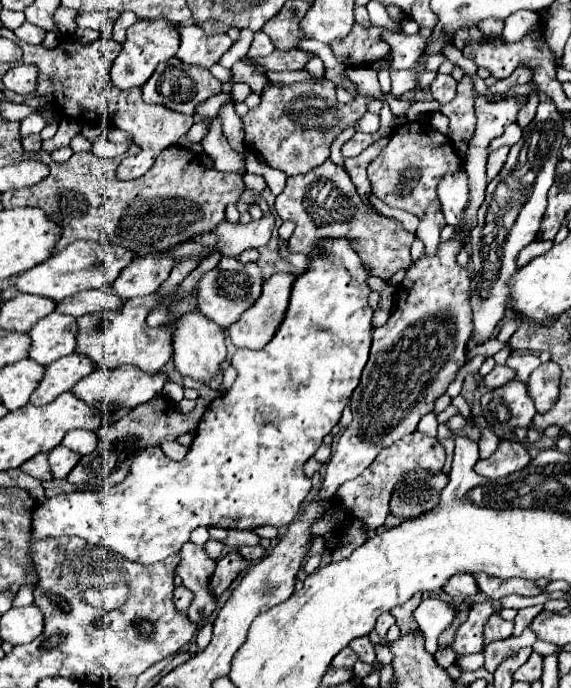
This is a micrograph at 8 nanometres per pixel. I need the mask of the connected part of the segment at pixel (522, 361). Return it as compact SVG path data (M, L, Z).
M525 353L525 355L509 355L507 365L509 365L511 369L515 369L515 371L517 371L517 379L525 383L527 377L541 365L541 361L539 361L539 355L529 355L529 353Z

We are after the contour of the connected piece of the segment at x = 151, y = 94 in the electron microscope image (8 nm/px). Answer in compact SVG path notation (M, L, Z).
M171 57L165 63L159 63L159 67L155 69L155 73L151 75L151 79L143 85L143 99L145 103L159 103L167 109L185 113L185 115L193 115L195 107L205 101L211 95L221 93L221 81L215 79L209 69L205 67L189 67L187 63L181 63L181 59Z

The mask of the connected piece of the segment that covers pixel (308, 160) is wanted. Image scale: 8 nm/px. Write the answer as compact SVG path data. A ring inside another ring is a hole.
M329 79L301 85L267 83L261 105L245 115L245 143L249 149L261 153L271 169L279 169L287 177L309 173L329 159L331 143L343 129L355 125L367 113L365 103L369 99L355 97L351 103L341 105L335 97L335 83Z

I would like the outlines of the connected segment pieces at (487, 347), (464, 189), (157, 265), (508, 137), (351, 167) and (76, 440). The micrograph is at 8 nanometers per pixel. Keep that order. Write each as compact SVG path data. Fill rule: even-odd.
M490 339L484 344L478 345L472 349L472 351L467 351L467 359L476 356L476 355L484 355L484 356L493 356L498 353L504 347L509 346L509 343L503 343L495 339Z
M461 167L455 173L447 173L439 181L437 193L439 193L439 201L443 205L443 215L445 215L447 223L453 227L459 227L463 209L469 201L469 181L467 181L465 169Z
M159 251L129 263L121 271L119 279L115 279L113 293L121 299L133 299L157 291L159 285L169 277L169 271L173 269L173 261L165 253L167 251Z
M512 123L505 129L505 133L501 135L501 137L497 137L497 139L493 139L491 141L491 145L489 145L489 151L495 151L495 149L499 149L501 145L513 145L513 143L517 143L519 139L521 139L523 135L523 129L517 125L517 123Z
M377 141L371 147L367 147L361 155L345 161L345 171L349 173L353 185L357 187L363 199L369 199L369 193L371 193L371 183L367 181L367 165L383 151L383 147L385 147L385 141Z
M75 429L75 431L69 431L61 445L65 445L67 449L79 453L79 455L89 455L91 451L95 451L97 447L97 433L95 431L83 431L83 429Z

